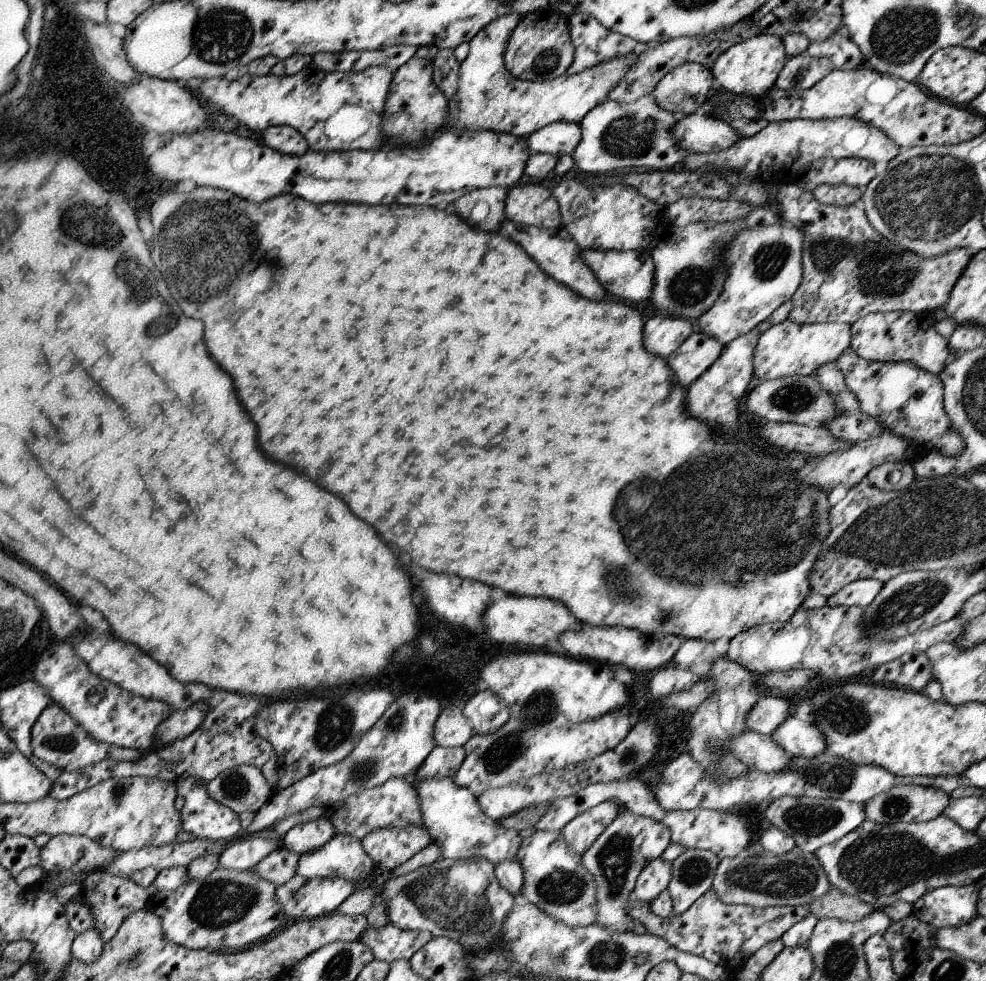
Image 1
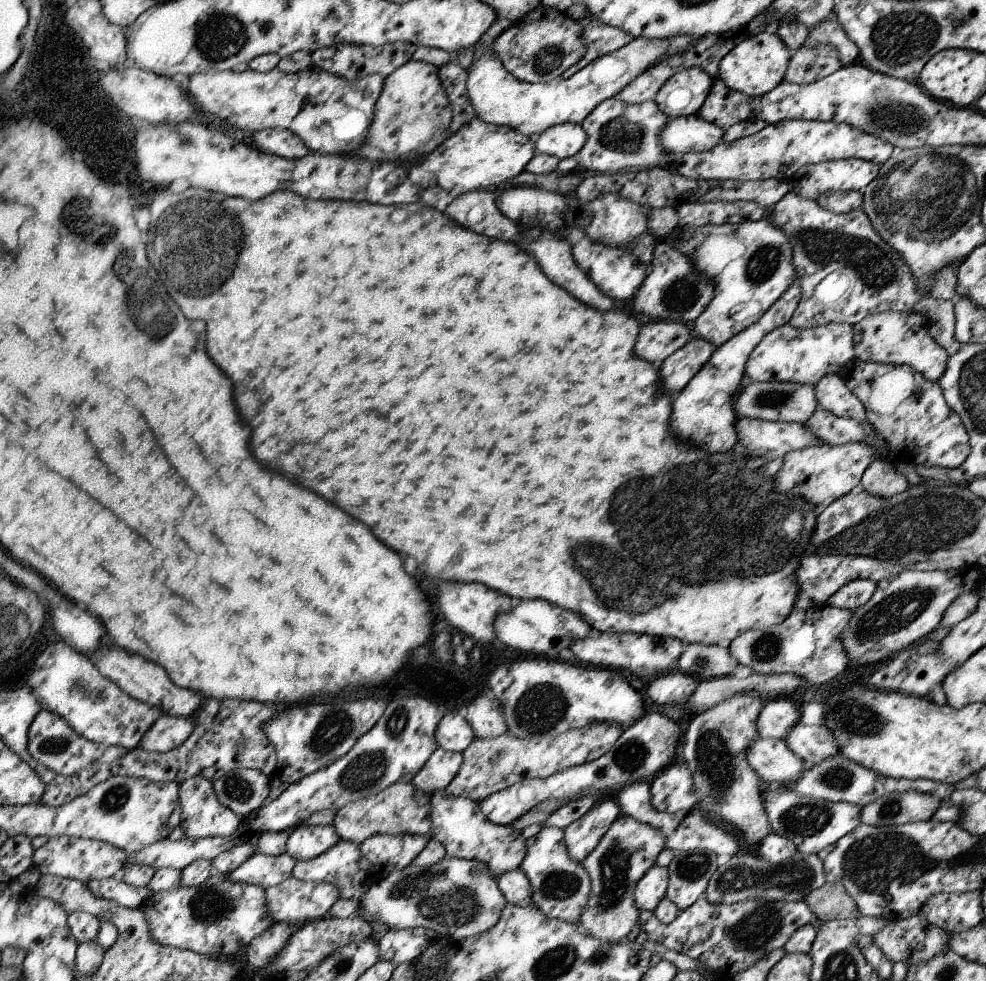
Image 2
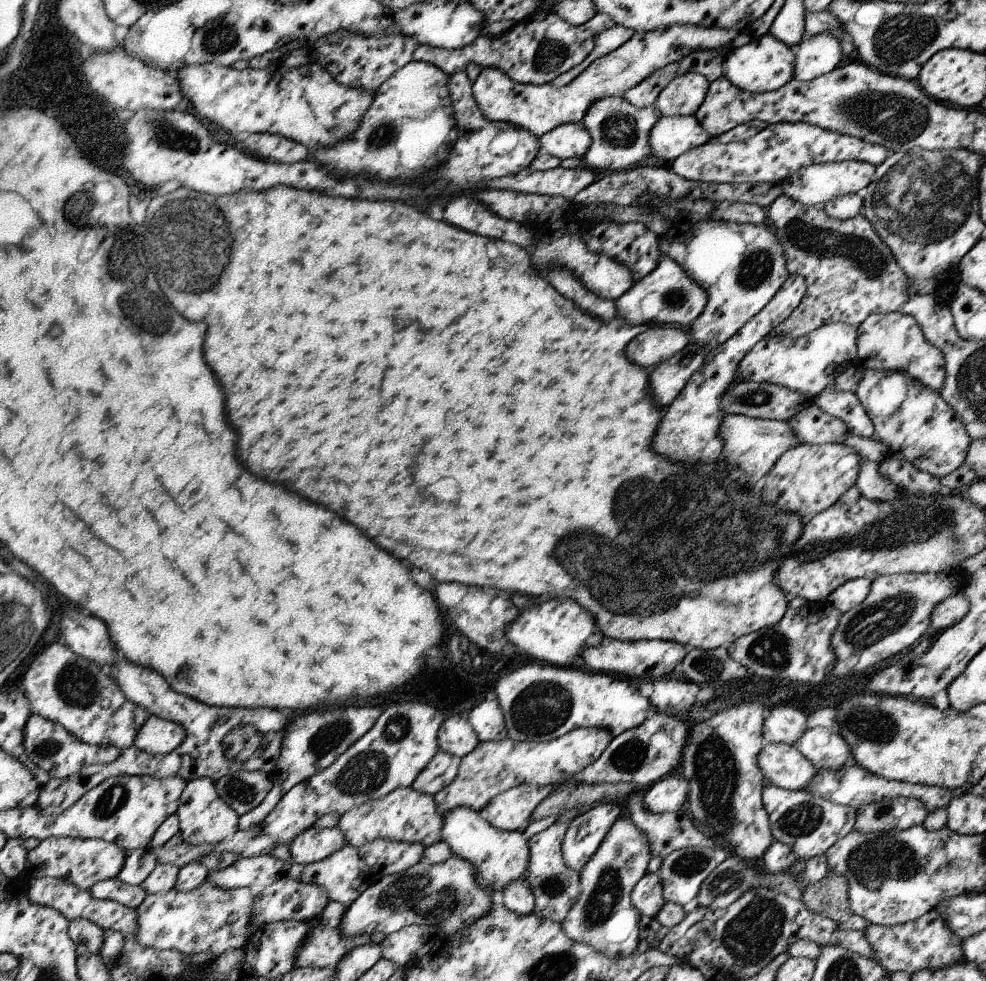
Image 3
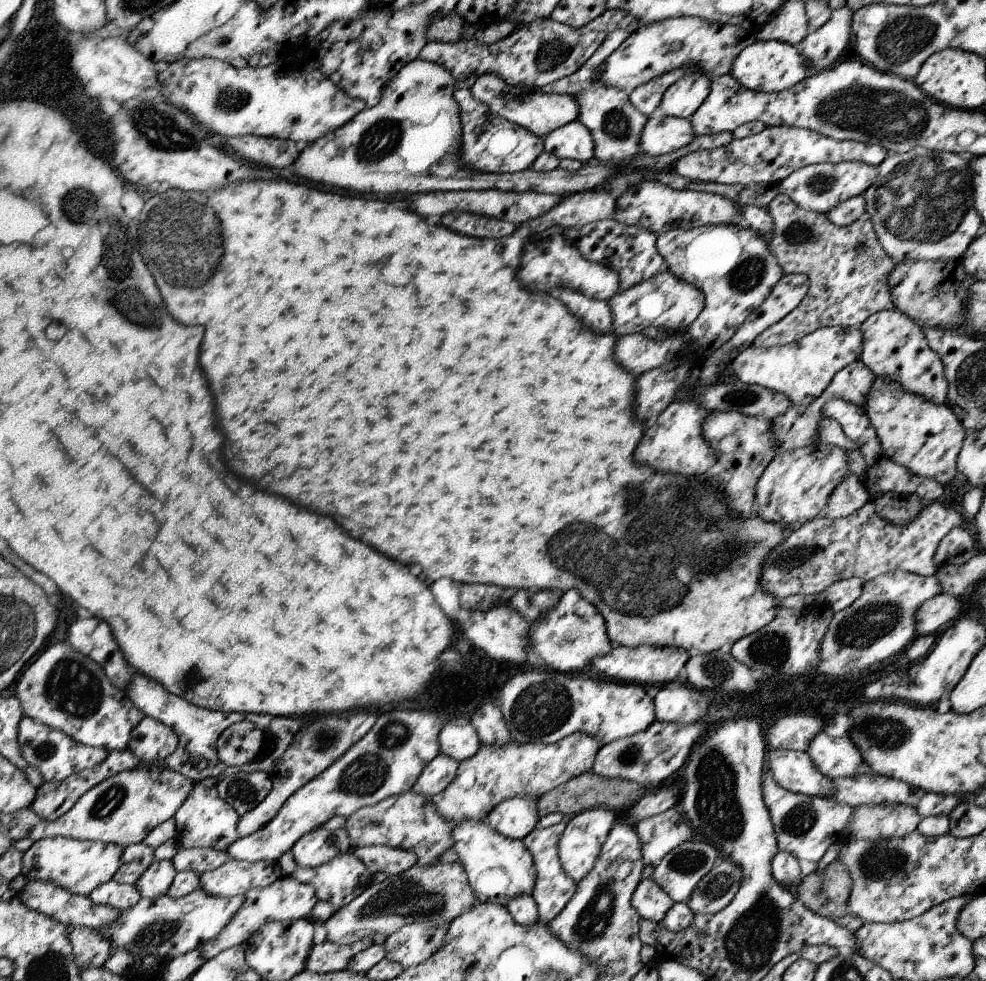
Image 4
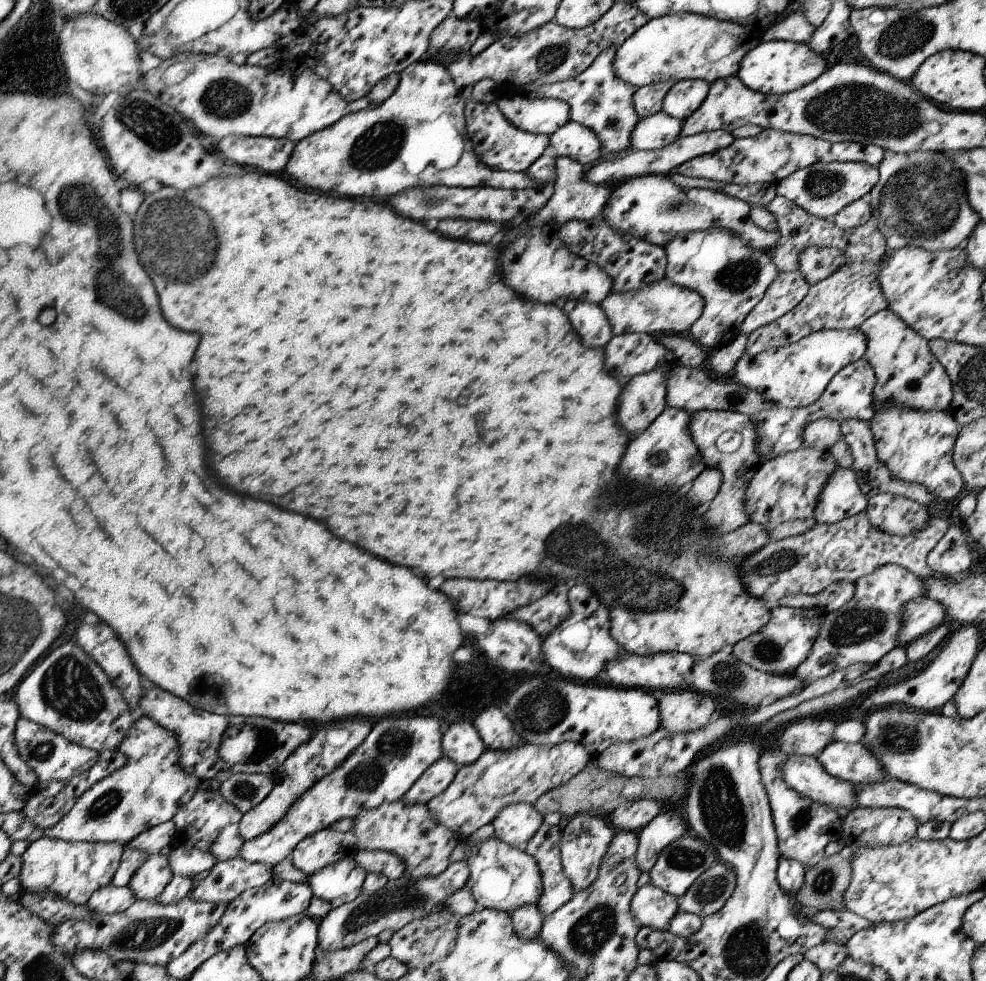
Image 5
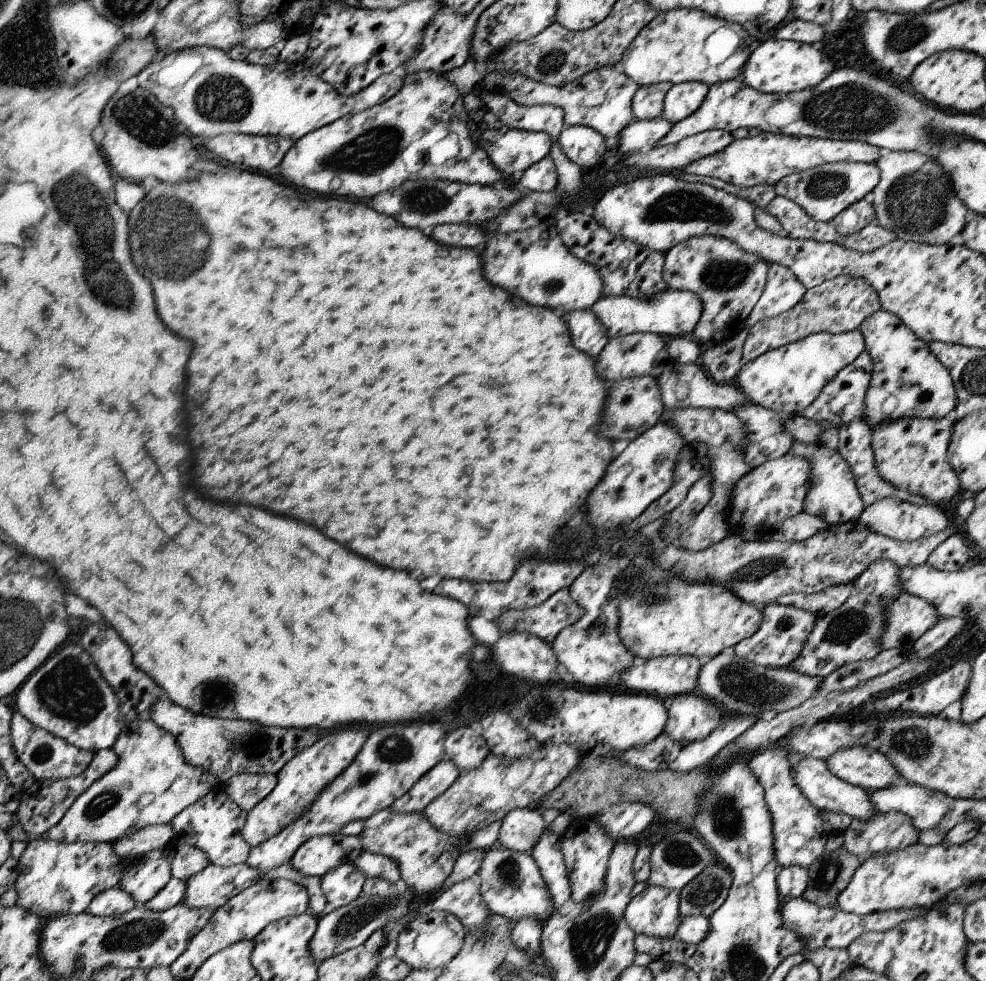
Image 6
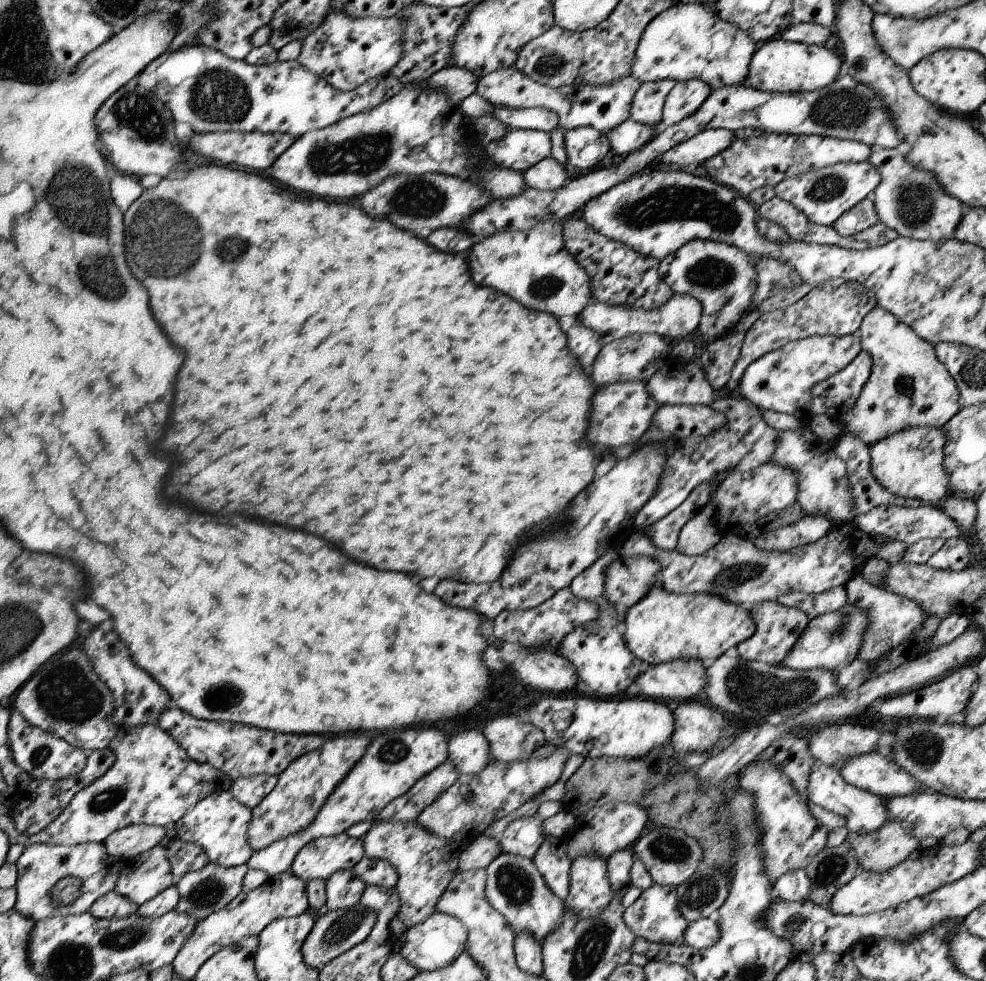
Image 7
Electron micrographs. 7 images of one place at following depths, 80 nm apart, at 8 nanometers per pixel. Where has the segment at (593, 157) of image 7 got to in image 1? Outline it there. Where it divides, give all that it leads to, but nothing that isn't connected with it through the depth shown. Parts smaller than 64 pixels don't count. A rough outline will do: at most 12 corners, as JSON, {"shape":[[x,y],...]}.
{"shape":[[560,121],[526,138],[531,154],[572,155],[579,124]]}

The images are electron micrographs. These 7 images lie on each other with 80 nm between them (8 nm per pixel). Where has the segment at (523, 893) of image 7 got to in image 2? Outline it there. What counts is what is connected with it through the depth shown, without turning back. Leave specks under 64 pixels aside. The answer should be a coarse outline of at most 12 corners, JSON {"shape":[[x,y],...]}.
{"shape":[[431,794],[432,838],[498,880],[526,854],[520,830],[466,797]]}

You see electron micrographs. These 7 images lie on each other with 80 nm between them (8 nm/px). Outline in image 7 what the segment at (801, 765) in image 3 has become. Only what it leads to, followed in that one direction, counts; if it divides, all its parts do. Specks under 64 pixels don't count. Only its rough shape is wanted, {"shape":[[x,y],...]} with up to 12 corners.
{"shape":[[815,763],[807,791],[853,836],[894,820],[881,796]]}

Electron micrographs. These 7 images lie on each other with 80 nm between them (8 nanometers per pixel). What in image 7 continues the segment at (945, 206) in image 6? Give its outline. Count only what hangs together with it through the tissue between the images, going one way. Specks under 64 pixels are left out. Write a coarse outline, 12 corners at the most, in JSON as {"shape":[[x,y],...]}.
{"shape":[[873,148],[875,209],[900,237],[953,237],[966,205],[903,148]]}

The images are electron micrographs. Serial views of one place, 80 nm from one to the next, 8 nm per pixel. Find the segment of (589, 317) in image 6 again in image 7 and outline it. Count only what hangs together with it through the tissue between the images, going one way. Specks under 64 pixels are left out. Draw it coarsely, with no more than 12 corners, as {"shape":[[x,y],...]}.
{"shape":[[577,321],[567,332],[568,350],[586,374],[604,346],[600,334]]}

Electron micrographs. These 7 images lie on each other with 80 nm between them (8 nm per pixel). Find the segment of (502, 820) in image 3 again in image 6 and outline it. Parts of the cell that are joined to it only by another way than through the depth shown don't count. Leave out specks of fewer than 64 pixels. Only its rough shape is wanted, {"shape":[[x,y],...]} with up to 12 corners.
{"shape":[[539,808],[503,818],[496,844],[528,853],[545,820]]}

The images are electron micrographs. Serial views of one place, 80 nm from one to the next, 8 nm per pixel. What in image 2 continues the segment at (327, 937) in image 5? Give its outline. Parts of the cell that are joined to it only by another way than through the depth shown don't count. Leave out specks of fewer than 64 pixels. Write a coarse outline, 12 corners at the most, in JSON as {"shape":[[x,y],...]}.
{"shape":[[484,863],[385,874],[358,917],[455,943],[507,905]]}

